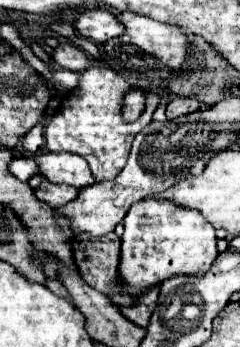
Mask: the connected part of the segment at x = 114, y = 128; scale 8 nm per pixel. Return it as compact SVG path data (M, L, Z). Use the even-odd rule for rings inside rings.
M92 67L82 72L78 86L62 98L58 110L52 114L46 126L46 132L44 132L46 148L50 152L74 152L74 154L84 156L96 180L114 178L128 160L134 136L152 122L152 114L158 106L158 94L148 92L144 114L132 124L122 122L120 100L128 88L130 84L109 68ZM98 122L100 122L100 128L98 128Z

